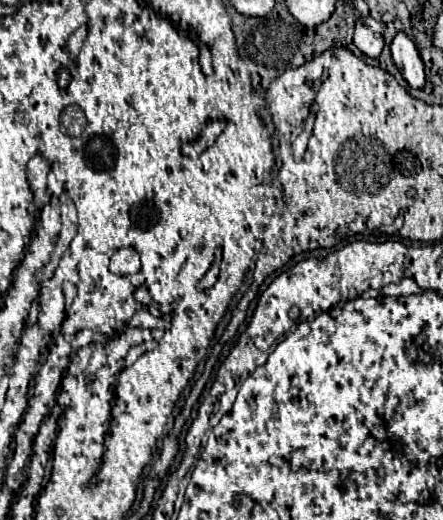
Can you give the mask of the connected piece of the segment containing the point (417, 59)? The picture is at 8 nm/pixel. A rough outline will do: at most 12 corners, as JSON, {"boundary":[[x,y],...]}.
{"boundary":[[402,31],[390,43],[394,65],[408,85],[426,83],[412,37]]}

